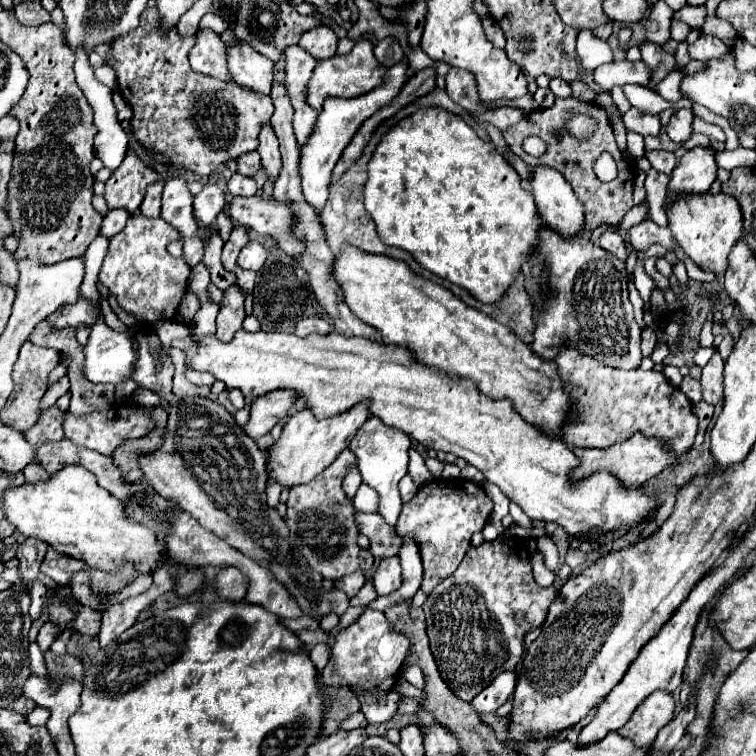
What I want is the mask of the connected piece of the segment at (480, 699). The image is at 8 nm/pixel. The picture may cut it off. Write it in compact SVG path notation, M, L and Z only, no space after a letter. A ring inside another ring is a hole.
M502 672L496 676L496 680L484 688L484 692L480 692L480 696L476 696L476 700L472 700L472 706L476 712L480 714L488 714L488 712L496 712L514 692L516 688L516 672Z

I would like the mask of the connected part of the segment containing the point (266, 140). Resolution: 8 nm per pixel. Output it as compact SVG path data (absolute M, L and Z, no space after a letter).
M270 124L260 134L260 148L258 148L258 152L262 156L262 168L266 172L266 180L268 182L274 182L278 178L278 174L280 174L282 160L280 160L278 140L276 140L276 134L272 132L272 126Z

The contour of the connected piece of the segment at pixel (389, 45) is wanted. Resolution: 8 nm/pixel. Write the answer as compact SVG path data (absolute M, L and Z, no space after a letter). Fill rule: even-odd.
M384 38L374 46L374 56L376 56L378 64L388 68L388 66L394 66L400 58L404 58L404 52L394 38Z

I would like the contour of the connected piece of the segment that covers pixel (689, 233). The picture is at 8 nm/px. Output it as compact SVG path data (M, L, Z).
M676 194L672 200L664 200L668 216L668 228L682 246L682 250L702 268L714 274L724 274L728 252L732 244L742 238L742 212L732 196L726 194Z

